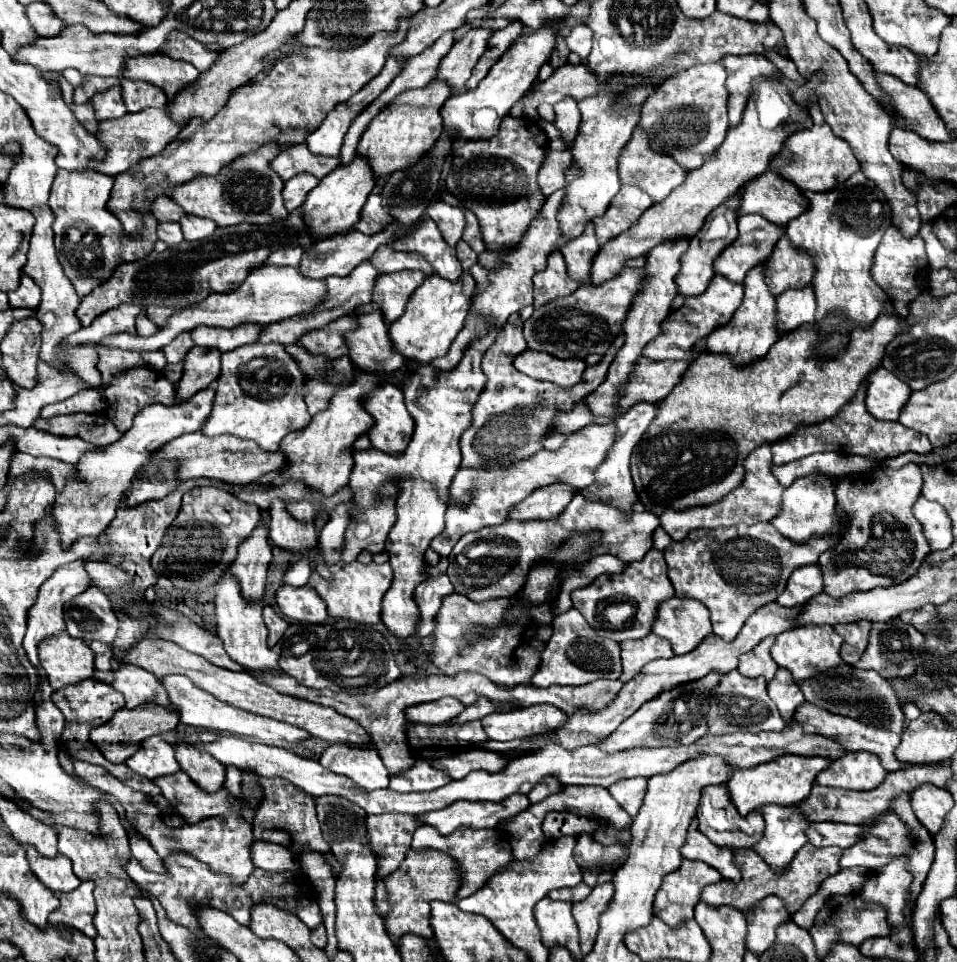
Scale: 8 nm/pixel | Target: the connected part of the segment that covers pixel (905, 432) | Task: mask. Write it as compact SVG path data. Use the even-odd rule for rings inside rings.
M865 385L859 387L857 395L831 419L813 425L813 427L799 427L793 437L779 441L775 445L771 445L773 451L773 463L775 465L785 465L789 461L807 457L811 453L819 453L819 451L835 451L835 453L847 453L847 455L863 455L863 457L873 457L873 459L887 459L887 457L895 457L907 451L919 453L919 455L927 455L931 453L933 445L929 443L929 439L913 429L907 429L905 425L901 425L899 421L877 421L873 419L867 411L865 411Z

